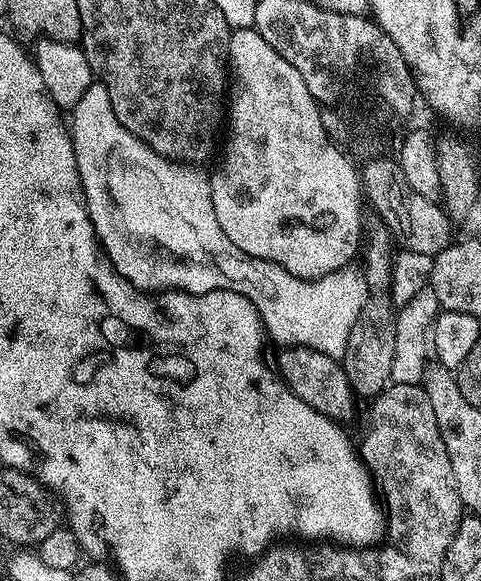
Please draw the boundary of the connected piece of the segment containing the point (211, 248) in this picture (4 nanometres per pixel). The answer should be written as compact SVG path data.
M100 83L89 85L87 91L83 91L83 97L72 107L71 116L73 118L68 118L67 128L69 138L73 141L85 206L102 254L123 280L149 295L157 295L153 293L160 289L198 295L228 289L230 293L246 297L257 308L266 334L272 340L274 337L279 341L280 346L302 345L328 357L344 358L351 327L355 327L355 319L359 319L371 296L371 286L360 268L334 269L326 272L326 277L318 281L300 281L297 278L300 276L284 265L239 251L239 247L235 247L235 243L223 235L223 227L219 227L219 219L215 219L209 177L195 173L191 170L194 168L181 168L166 161L124 129L119 119L115 119L111 99Z

